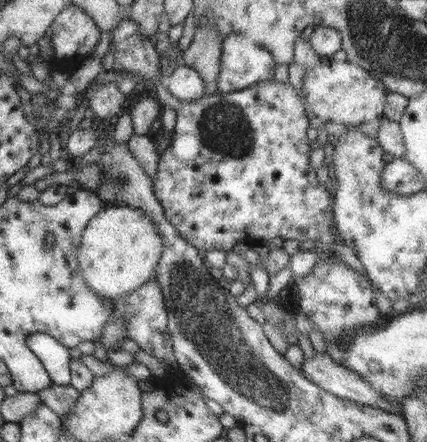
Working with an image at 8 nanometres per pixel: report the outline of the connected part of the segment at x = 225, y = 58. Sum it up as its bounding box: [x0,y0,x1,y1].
[217,34,279,92]

